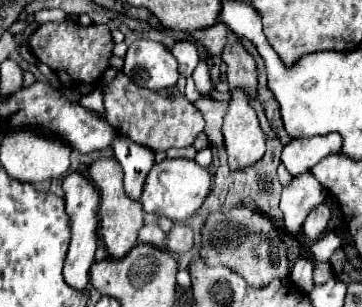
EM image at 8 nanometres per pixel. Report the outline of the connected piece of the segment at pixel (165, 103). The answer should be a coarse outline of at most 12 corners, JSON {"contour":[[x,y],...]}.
{"contour":[[124,73],[104,91],[106,121],[152,151],[190,147],[202,113],[176,89]]}

